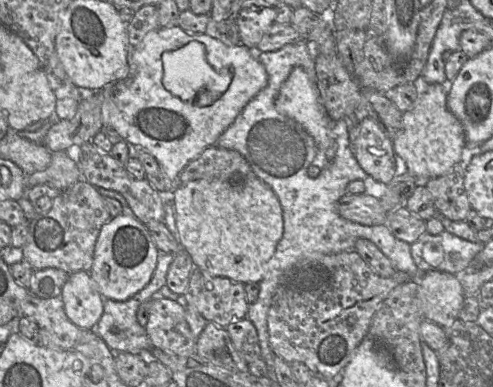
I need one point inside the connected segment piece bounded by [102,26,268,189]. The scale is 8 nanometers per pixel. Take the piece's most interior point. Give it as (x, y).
(146, 115)

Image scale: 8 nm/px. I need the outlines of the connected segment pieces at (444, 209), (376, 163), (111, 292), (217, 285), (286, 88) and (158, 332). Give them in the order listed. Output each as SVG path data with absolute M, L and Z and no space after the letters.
M457 163L446 174L425 181L437 211L452 221L464 221L471 209L464 187L465 171Z
M370 117L352 126L350 149L360 167L374 180L388 185L397 175L392 139Z
M122 213L105 223L98 236L91 278L104 299L126 301L150 281L157 265L159 250L145 225L132 214Z
M198 267L193 268L183 297L208 322L224 328L245 318L249 308L245 284L209 275Z
M293 68L280 88L275 108L281 114L298 122L314 139L318 150L325 154L328 161L334 159L336 154L335 122L329 117L322 105L316 82L310 80L303 68Z
M158 294L151 299L151 308L144 326L153 347L167 353L188 356L196 352L197 339L185 317L185 307Z

